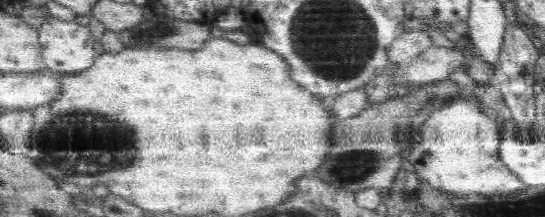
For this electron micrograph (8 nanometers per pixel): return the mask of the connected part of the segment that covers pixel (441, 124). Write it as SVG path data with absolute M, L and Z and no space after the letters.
M459 99L435 109L427 117L420 131L421 141L417 147L412 148L409 155L410 163L414 165L418 177L426 179L431 185L452 191L457 195L469 193L513 193L529 188L523 183L518 173L515 173L505 161L499 157L501 147L501 129L497 125L495 114L481 110L481 104L469 103Z

